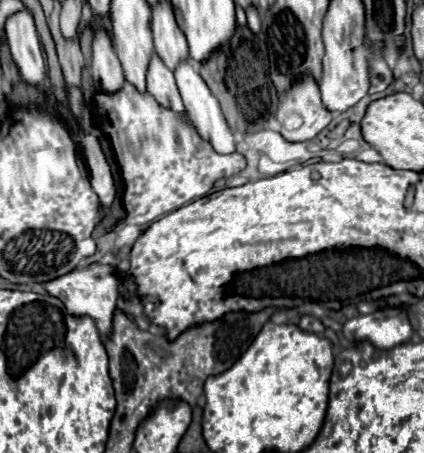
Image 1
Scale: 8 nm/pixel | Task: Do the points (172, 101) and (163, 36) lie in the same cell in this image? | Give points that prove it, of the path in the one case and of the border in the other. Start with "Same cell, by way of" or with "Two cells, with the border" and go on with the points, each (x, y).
Two cells, with the border (155, 52), (156, 55), (160, 57), (160, 59), (164, 62), (164, 65), (166, 65), (166, 67), (170, 69), (170, 71), (174, 72)

